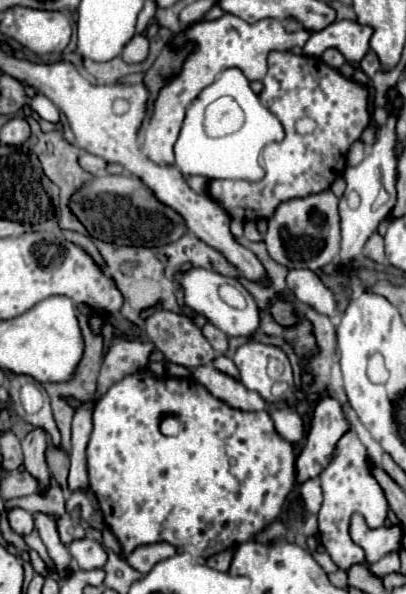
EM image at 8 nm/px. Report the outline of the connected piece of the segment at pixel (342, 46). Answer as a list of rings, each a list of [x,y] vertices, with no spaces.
[[[339,20],[323,28],[323,32],[311,34],[303,46],[303,54],[319,58],[327,48],[335,48],[345,56],[349,64],[359,64],[369,52],[371,34],[373,30],[369,26],[361,26],[353,20]]]

